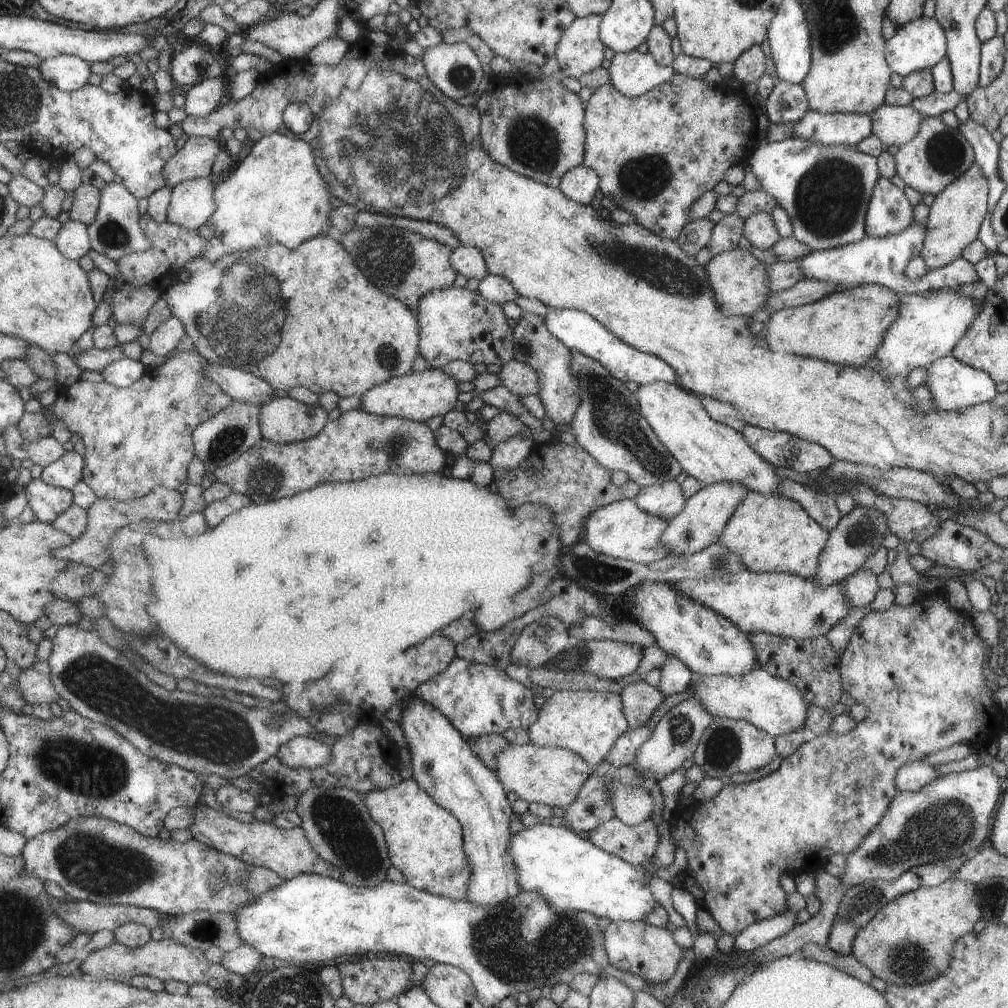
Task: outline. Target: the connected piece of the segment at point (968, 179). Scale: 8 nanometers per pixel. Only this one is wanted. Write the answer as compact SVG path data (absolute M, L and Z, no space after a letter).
M976 162L972 163L972 166L946 190L936 195L929 206L926 242L920 254L930 269L960 258L962 250L977 239L980 224L986 218L987 200L988 181L982 173L982 167Z

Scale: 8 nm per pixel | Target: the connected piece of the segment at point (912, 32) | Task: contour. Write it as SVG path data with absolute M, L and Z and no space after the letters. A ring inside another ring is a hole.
M924 14L904 26L895 30L894 36L887 42L887 61L892 72L905 77L912 71L932 68L947 56L947 35L943 25L935 17L926 17Z

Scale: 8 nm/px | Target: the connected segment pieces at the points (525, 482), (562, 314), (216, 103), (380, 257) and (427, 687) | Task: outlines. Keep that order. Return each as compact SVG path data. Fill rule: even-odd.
M548 441L539 443L532 448L531 454L515 468L493 471L492 484L494 489L504 497L504 500L512 505L512 508L526 504L526 502L530 502L530 504L538 502L538 505L544 505L551 512L557 524L559 540L563 548L567 548L582 540L586 532L587 520L594 511L598 511L600 507L614 501L635 499L636 495L639 494L641 486L633 480L628 479L622 486L613 485L610 481L612 473L613 471L610 468L600 464L587 449L582 448L578 443L567 445L563 442Z
M550 308L546 314L545 320L547 327L569 349L578 351L589 356L592 360L599 362L607 368L612 376L621 380L626 384L633 380L636 384L648 384L654 381L664 381L667 383L676 383L678 380L678 373L669 365L667 361L660 357L652 356L652 354L644 354L628 344L624 344L615 334L612 334L603 324L598 320L594 320L590 314L586 312L578 312L578 310L564 310Z
M221 77L203 80L186 92L183 107L188 115L203 117L222 105L227 96L227 83Z
M375 226L355 228L337 238L340 244L344 244L344 248L348 248L348 252L352 252L352 256L356 256L356 264L360 264L360 268L364 268L364 272L372 276L372 280L376 280L380 288L384 288L384 292L403 301L408 308L417 309L420 298L427 292L448 288L456 278L450 259L453 249L421 234L394 227Z
M456 657L446 671L418 685L414 694L436 707L467 739L502 735L510 728L527 729L539 718L532 690L513 680L504 669Z

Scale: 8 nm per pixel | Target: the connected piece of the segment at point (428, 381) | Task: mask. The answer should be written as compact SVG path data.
M442 369L412 371L407 375L395 376L363 393L360 396L360 409L375 415L426 423L434 415L444 416L447 412L452 412L452 409L460 408L460 396L464 396L464 388L460 388L460 383Z

